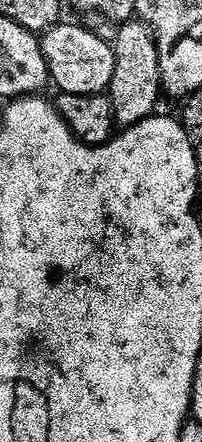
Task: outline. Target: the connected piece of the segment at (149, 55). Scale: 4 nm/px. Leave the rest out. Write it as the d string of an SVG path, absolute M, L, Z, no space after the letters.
M140 20L121 23L117 27L118 35L112 38L116 70L112 72L112 84L108 91L110 108L113 114L113 125L118 128L129 128L140 124L155 113L158 106L158 94L161 93L159 76L159 50L154 44L152 32Z

